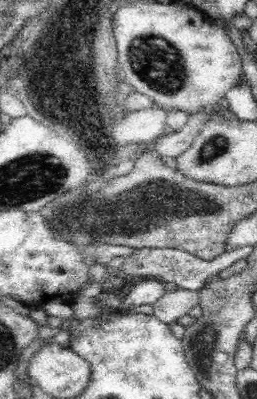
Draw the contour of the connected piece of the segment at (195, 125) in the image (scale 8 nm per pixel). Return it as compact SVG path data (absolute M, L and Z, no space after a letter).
M197 113L188 117L187 124L179 132L166 131L155 140L154 149L160 157L179 158L192 145L193 138L197 136L207 120L207 115Z

